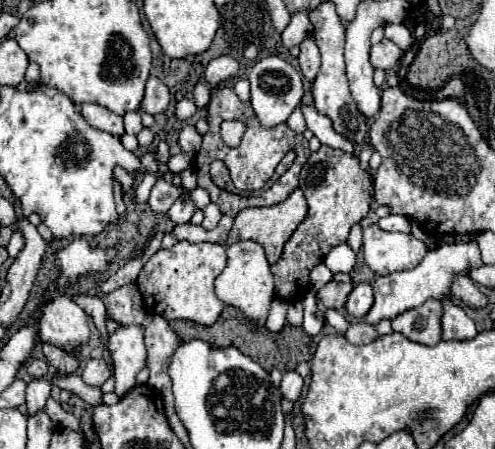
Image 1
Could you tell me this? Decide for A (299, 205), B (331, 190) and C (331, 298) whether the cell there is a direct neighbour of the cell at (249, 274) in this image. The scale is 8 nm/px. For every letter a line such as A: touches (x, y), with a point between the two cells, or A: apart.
A: touches (254, 241)
B: touches (273, 280)
C: apart

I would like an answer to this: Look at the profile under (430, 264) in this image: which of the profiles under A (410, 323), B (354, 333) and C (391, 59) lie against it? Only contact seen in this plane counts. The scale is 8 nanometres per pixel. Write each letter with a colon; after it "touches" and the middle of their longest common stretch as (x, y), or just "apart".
A: touches (415, 307)
B: touches (367, 323)
C: apart

